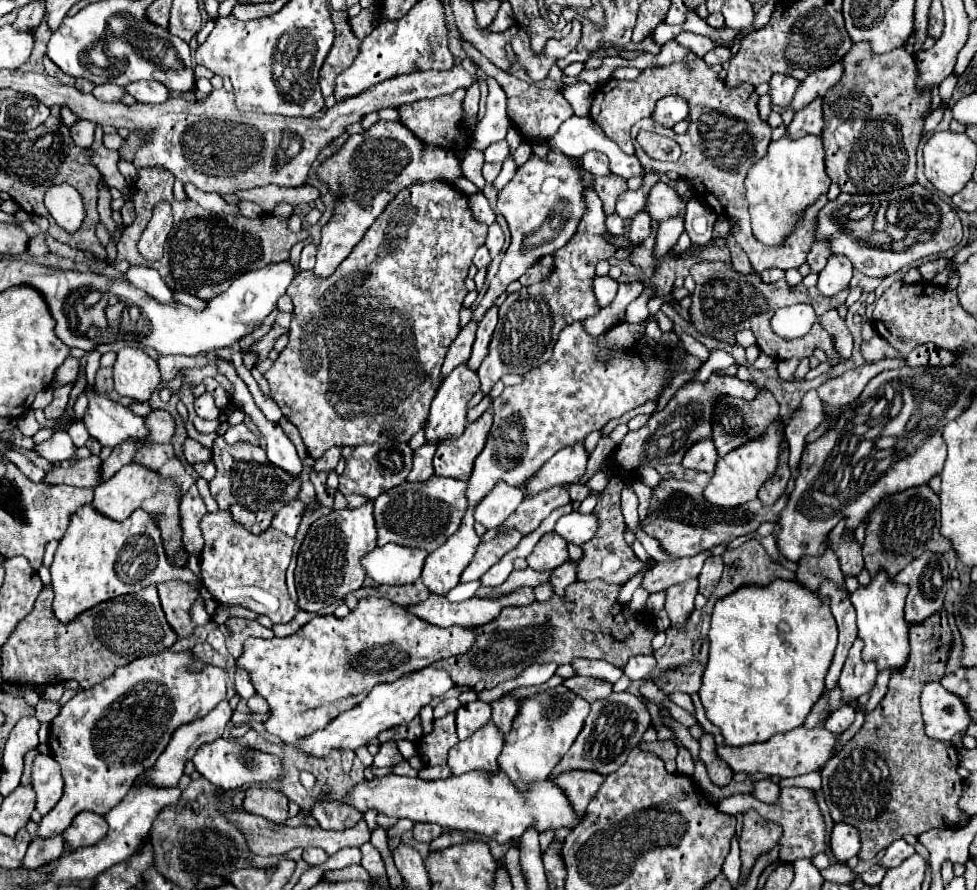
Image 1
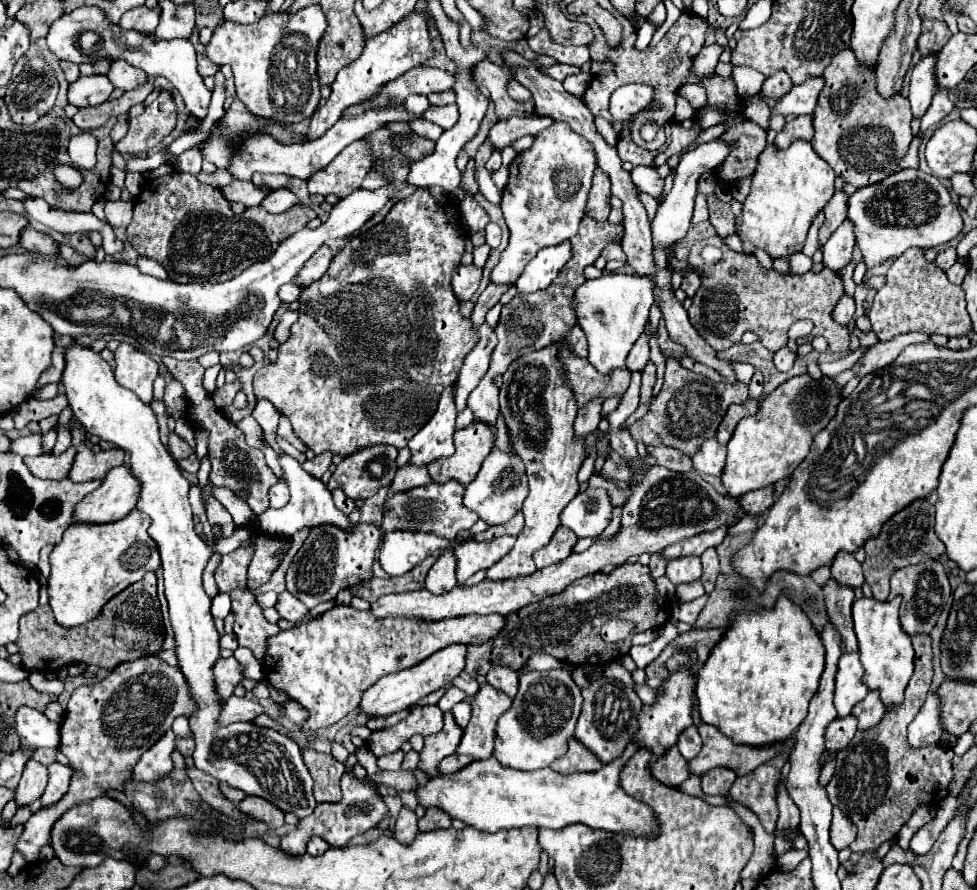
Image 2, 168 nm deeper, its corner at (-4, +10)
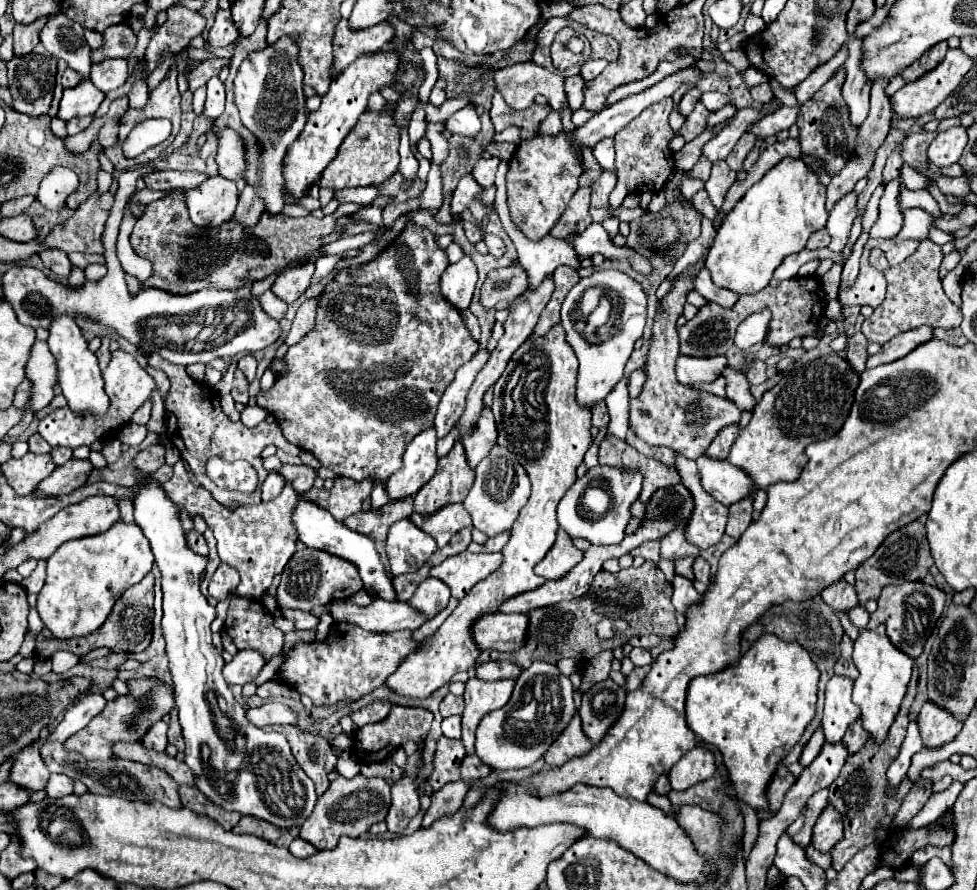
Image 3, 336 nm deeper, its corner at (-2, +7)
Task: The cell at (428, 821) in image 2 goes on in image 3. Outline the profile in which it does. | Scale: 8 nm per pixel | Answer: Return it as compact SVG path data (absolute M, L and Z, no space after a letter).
M456 780L456 782L448 782L444 788L432 792L432 804L428 808L428 812L424 814L422 826L430 826L434 820L442 818L444 814L454 814L460 810L464 796L468 794L470 784L464 780Z

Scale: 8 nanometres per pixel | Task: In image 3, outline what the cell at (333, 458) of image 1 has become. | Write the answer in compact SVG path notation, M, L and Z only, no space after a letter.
M284 464L280 468L280 476L286 482L290 482L298 494L304 494L306 490L310 490L316 480L316 472L304 464Z

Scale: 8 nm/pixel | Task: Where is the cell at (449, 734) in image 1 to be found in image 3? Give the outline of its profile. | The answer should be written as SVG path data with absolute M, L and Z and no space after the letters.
M442 736L438 740L438 750L434 756L434 772L428 778L428 784L438 790L452 780L460 780L460 764L466 756L464 744L460 740L450 740Z

